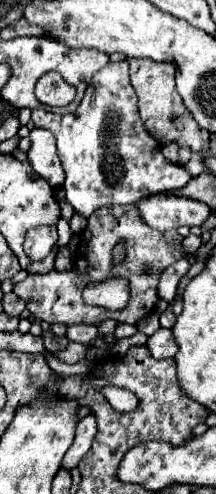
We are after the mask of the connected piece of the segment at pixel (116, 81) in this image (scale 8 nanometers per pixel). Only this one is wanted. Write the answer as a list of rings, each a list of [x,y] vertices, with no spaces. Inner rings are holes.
[[[108,62],[86,88],[86,94],[74,114],[52,114],[44,108],[32,110],[32,122],[36,128],[50,130],[58,140],[58,156],[62,160],[62,168],[66,172],[64,192],[66,200],[72,204],[72,208],[82,214],[90,216],[94,210],[102,206],[114,206],[114,204],[136,204],[142,198],[150,194],[180,190],[192,178],[184,167],[168,164],[162,156],[162,146],[144,130],[144,124],[138,114],[138,98],[130,84],[128,76],[128,62]]]

